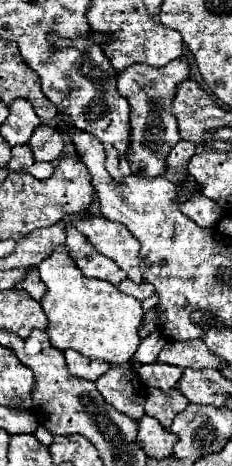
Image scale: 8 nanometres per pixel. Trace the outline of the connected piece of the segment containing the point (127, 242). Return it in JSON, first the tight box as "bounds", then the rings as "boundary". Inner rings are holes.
{"bounds":[74,216,144,284],"boundary":[[[86,216],[80,220],[74,220],[74,226],[78,228],[78,232],[86,236],[86,240],[90,240],[90,244],[100,254],[114,260],[118,268],[126,272],[128,280],[132,280],[134,284],[144,282],[142,280],[144,264],[140,262],[140,256],[138,256],[140,242],[132,236],[132,232],[126,226],[118,222],[110,222],[100,216]]]}

